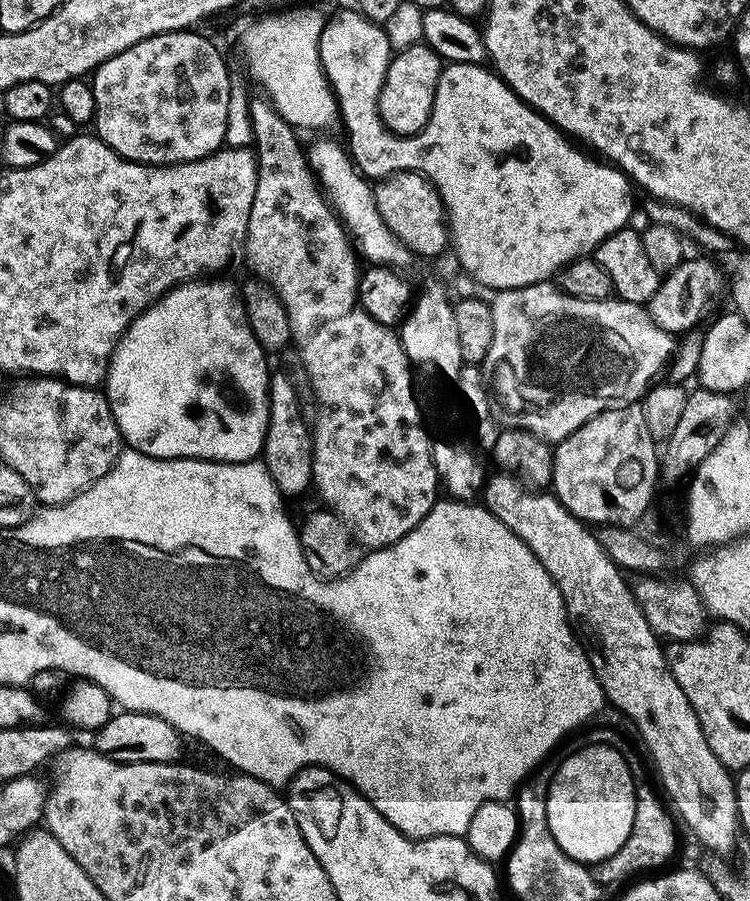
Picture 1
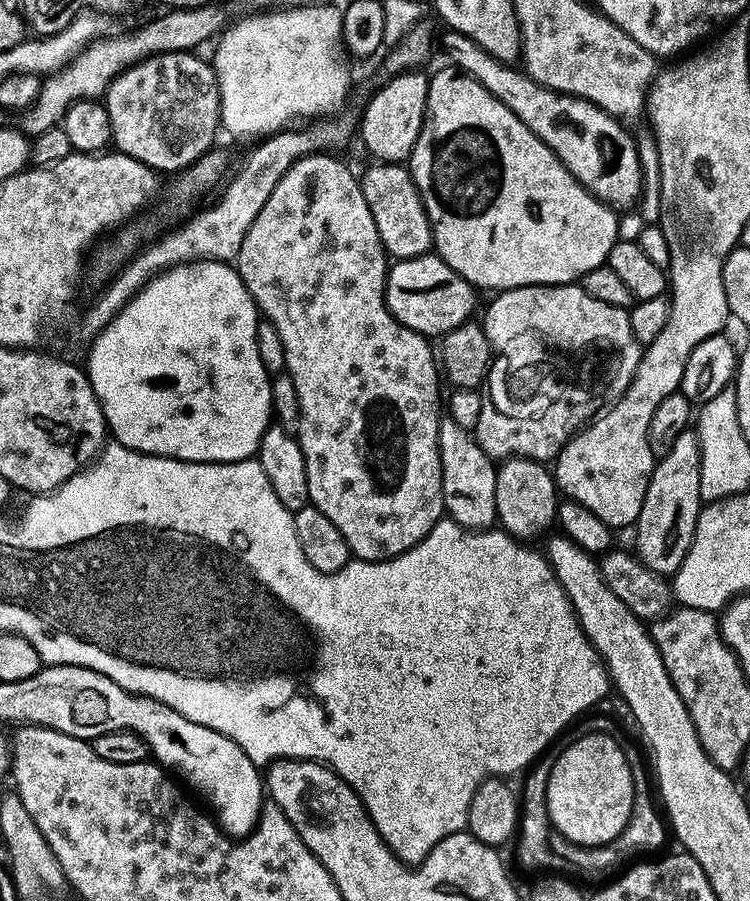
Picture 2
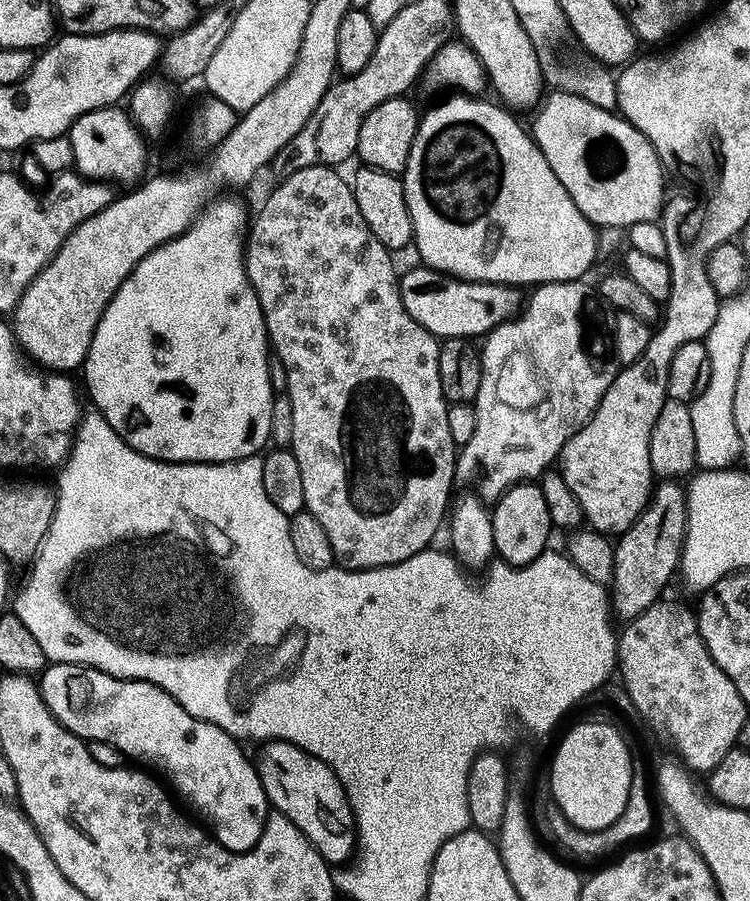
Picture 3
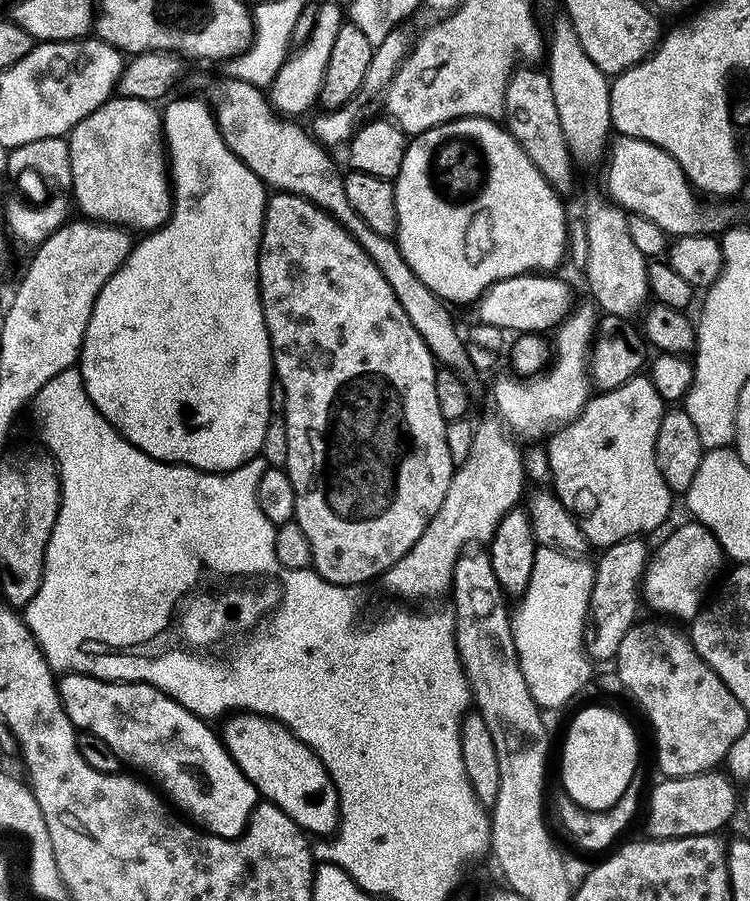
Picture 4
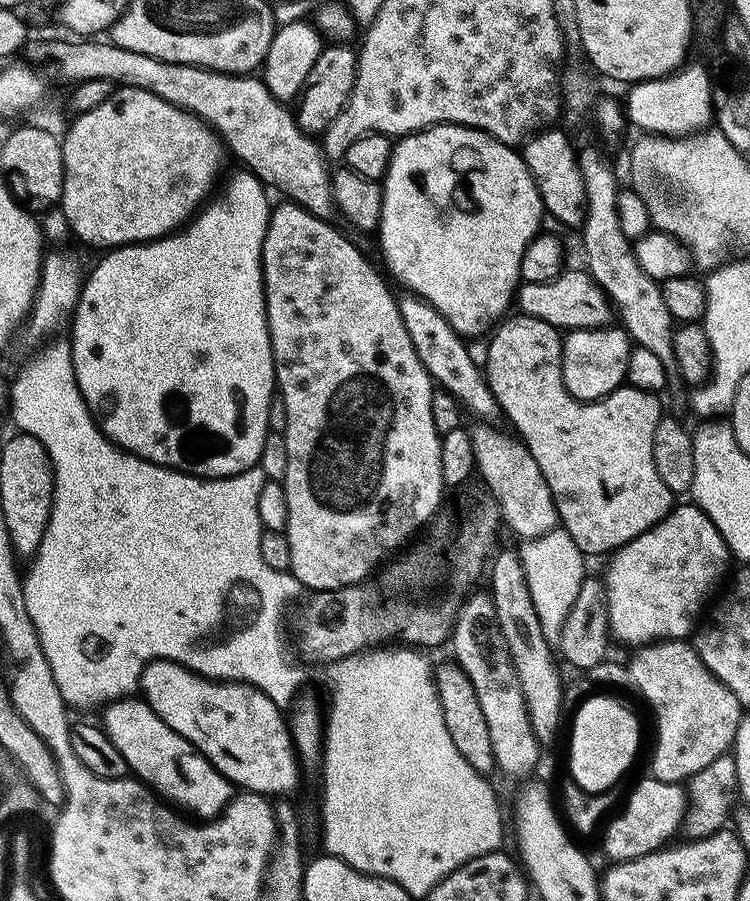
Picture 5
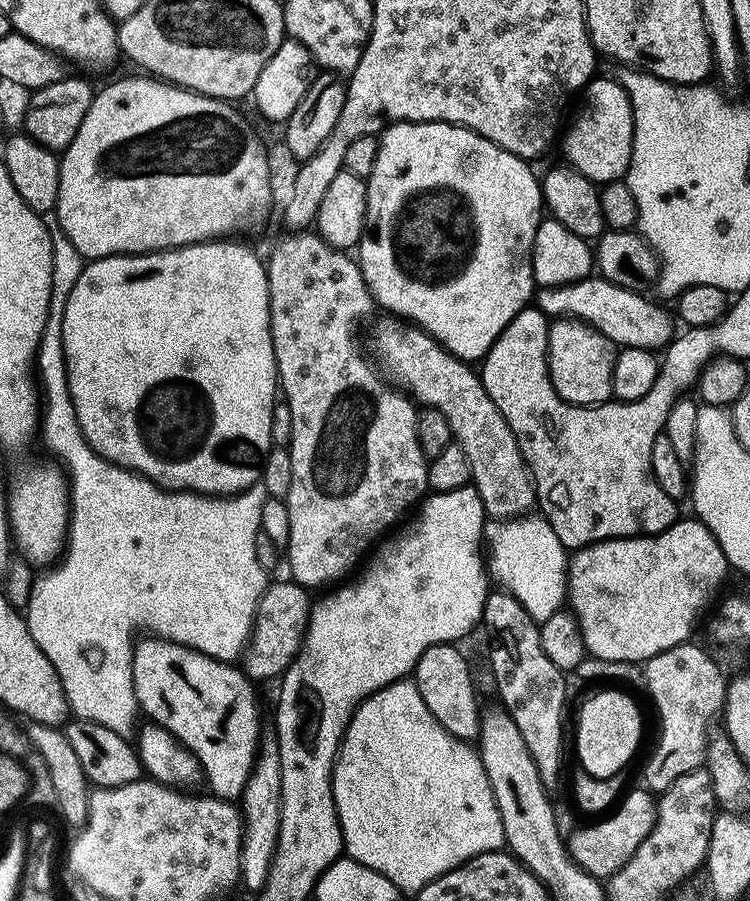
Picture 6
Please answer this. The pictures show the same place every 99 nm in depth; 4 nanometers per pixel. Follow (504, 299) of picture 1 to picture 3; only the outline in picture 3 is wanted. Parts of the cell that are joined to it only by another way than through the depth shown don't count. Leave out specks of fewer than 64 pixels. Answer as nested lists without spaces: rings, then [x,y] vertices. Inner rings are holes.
[[[583,279],[563,280],[562,282],[554,282],[553,284],[540,284],[533,287],[532,292],[527,293],[526,299],[523,301],[523,311],[515,318],[502,322],[495,328],[493,332],[488,333],[482,344],[480,352],[480,365],[482,366],[482,386],[478,386],[478,394],[474,401],[476,409],[476,417],[478,422],[474,426],[474,435],[470,437],[470,442],[466,442],[459,449],[456,457],[456,474],[462,481],[472,480],[476,475],[481,476],[480,488],[478,487],[478,495],[485,502],[495,502],[507,488],[512,488],[515,484],[521,482],[532,482],[544,475],[557,463],[560,452],[566,446],[566,442],[576,431],[587,422],[587,420],[596,413],[596,408],[602,402],[602,398],[606,394],[606,390],[612,384],[612,379],[616,377],[618,368],[611,359],[607,360],[600,352],[592,349],[592,340],[596,340],[600,336],[600,332],[596,329],[596,320],[592,315],[596,312],[597,297],[590,289],[584,285]]]

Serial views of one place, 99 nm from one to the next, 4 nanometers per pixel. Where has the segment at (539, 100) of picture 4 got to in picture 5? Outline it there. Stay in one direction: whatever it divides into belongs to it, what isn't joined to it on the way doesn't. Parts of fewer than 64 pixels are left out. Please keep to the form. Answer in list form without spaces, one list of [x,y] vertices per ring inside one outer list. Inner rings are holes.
[[[549,126],[528,137],[522,145],[524,161],[534,178],[534,186],[544,204],[545,213],[574,230],[581,227],[587,214],[586,188],[583,185],[577,153],[577,147],[572,146],[571,138],[560,126]]]

